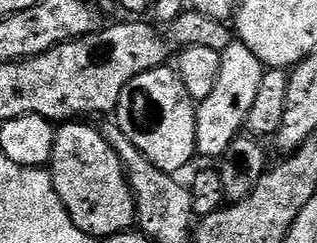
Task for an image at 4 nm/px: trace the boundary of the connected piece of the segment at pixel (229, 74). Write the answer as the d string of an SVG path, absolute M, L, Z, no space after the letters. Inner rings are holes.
M239 39L233 40L233 45L225 44L220 54L220 70L218 83L214 83L214 91L199 102L196 111L196 152L202 158L223 157L226 147L241 136L242 130L248 124L250 107L254 107L254 99L258 99L258 87L262 87L266 67L261 63L254 51L246 47Z

